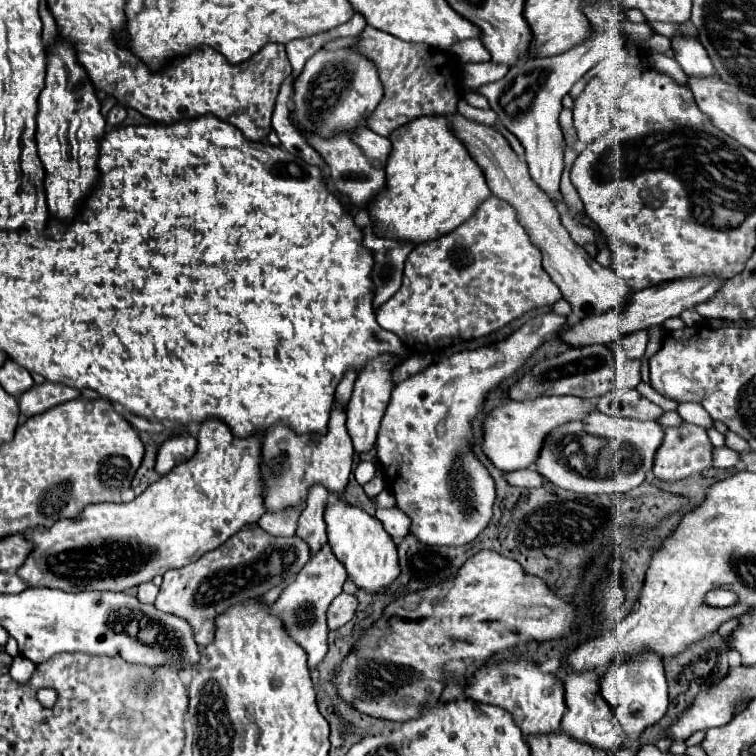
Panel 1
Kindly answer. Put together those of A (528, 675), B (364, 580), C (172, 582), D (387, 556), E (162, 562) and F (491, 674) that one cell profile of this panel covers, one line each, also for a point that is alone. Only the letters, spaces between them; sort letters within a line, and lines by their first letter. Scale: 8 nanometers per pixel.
A F
B D
C
E

